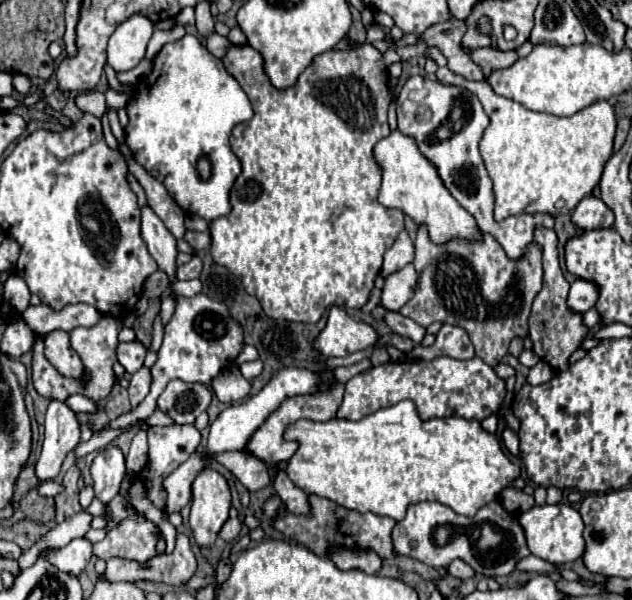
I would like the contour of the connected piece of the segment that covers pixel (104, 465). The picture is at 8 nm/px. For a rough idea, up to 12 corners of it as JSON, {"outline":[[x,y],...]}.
{"outline":[[103,450],[91,466],[95,496],[109,504],[125,476],[121,450]]}

